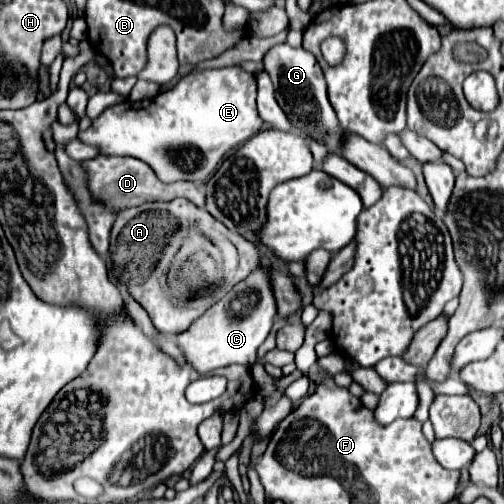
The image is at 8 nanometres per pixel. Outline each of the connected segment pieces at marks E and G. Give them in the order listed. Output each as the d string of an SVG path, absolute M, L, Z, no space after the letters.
M207 68L191 72L189 76L185 76L185 80L179 80L171 90L161 92L161 96L141 102L123 102L103 110L103 114L93 120L89 130L79 132L79 138L87 144L97 146L103 154L121 154L145 160L145 164L153 168L161 182L203 182L215 174L221 158L229 150L245 144L263 128L263 120L259 118L255 106L255 96L257 82L253 74L241 68Z
M281 42L281 44L275 44L263 56L263 70L271 76L275 84L275 98L283 108L283 112L289 116L293 128L297 132L303 132L305 136L311 136L323 142L329 148L329 152L339 154L343 128L339 126L337 116L327 100L327 86L317 60L303 48L293 48L287 42Z

